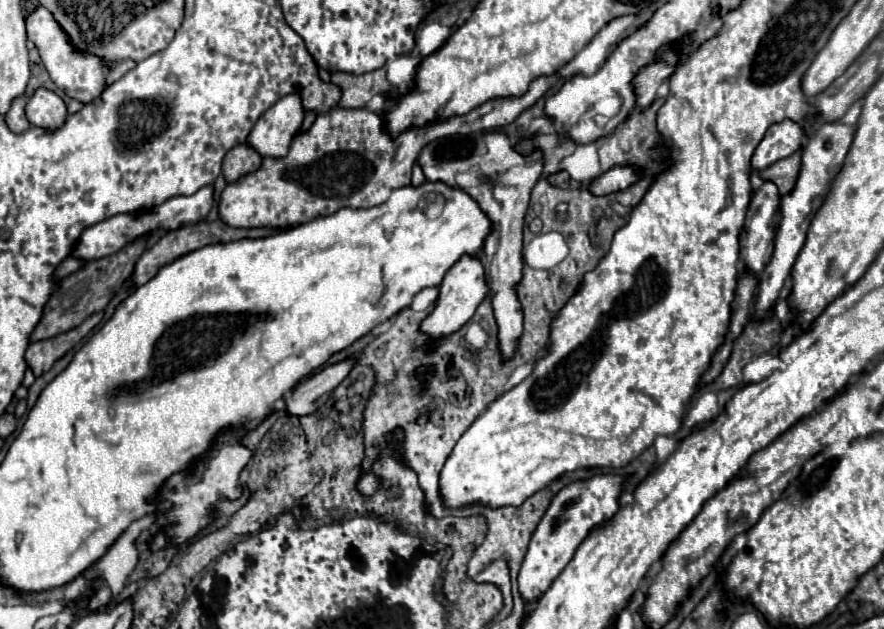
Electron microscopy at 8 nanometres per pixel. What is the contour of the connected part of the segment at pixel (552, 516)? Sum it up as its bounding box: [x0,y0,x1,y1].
[519,475,629,603]

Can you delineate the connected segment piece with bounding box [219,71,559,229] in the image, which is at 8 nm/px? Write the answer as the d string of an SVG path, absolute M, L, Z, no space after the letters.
M559 71L555 75L547 75L547 77L539 77L531 83L529 91L521 97L503 97L503 99L491 99L479 107L475 107L473 111L469 111L467 115L453 115L449 119L443 121L429 121L427 125L411 125L407 131L399 133L395 139L391 137L391 133L385 127L383 115L365 111L365 109L333 109L331 113L323 113L315 119L315 123L311 125L309 131L299 133L291 147L289 153L281 159L269 159L265 157L261 163L261 169L241 177L237 183L229 183L221 195L219 201L219 217L221 221L225 221L231 227L295 227L307 221L313 221L317 217L325 217L325 215L333 215L343 207L375 207L379 205L379 201L387 201L387 197L391 195L393 189L397 187L405 187L411 183L411 167L415 165L415 157L419 155L419 149L423 149L423 145L439 139L439 137L449 137L449 135L469 135L469 133L477 133L477 131L489 131L489 129L497 129L497 127L505 127L509 123L513 123L525 109L529 109L531 105L535 105L535 101L539 97L543 97L547 93L547 89L553 85L555 77L559 75Z

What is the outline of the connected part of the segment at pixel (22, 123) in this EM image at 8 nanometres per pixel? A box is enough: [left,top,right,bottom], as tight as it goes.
[5,97,31,133]

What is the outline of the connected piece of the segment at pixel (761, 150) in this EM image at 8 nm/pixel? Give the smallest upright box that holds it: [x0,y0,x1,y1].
[751,121,805,169]

